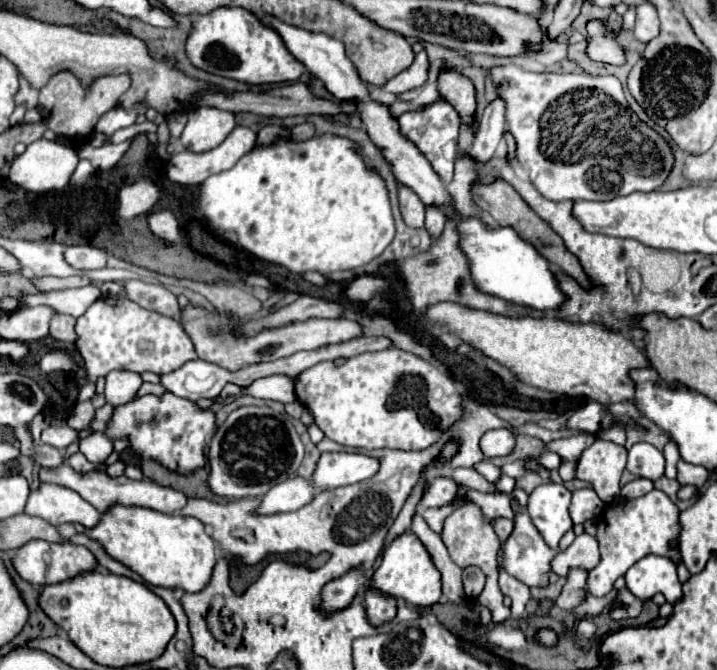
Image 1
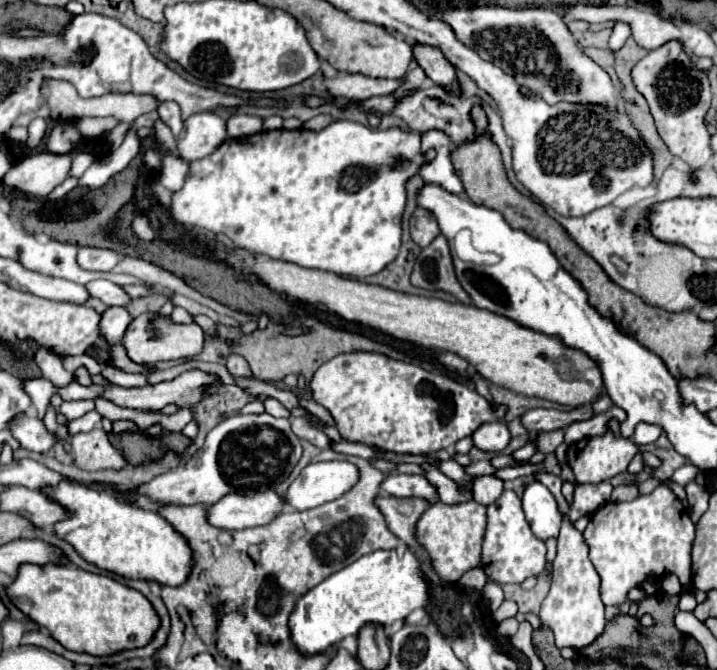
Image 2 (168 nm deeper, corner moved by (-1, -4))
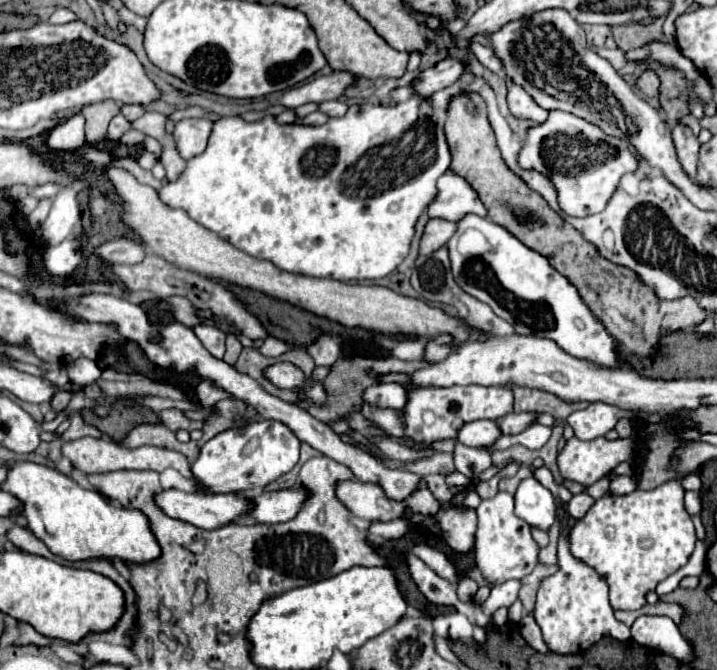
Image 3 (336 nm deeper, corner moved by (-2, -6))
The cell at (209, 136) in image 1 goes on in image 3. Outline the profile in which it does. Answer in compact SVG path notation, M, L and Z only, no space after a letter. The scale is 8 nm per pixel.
M187 118L177 122L173 136L177 142L179 154L189 160L197 154L205 152L205 146L209 142L209 134L213 130L213 122L205 118Z

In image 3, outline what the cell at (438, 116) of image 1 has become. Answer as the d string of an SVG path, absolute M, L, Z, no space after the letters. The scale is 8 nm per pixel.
M447 170L437 180L437 198L429 204L427 212L431 218L445 218L451 222L457 222L465 214L487 216L473 186L459 174L453 174L453 170Z

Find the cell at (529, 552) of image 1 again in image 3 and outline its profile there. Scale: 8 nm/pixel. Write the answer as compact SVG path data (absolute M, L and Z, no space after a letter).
M499 492L495 498L483 500L477 508L479 528L475 540L475 562L483 576L493 584L521 580L525 574L531 574L533 566L539 562L539 544L531 536L531 526L521 520L513 508L515 500L507 492Z

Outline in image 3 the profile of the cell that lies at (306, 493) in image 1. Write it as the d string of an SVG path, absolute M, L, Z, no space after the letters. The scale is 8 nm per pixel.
M163 490L155 502L171 518L185 520L203 530L217 530L217 526L227 526L233 520L241 518L245 510L253 510L253 502L245 502L245 494L209 494L209 492L181 492L181 490Z

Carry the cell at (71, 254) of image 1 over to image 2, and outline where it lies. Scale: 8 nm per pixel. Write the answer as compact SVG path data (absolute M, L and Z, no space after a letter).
M80 248L78 252L78 264L84 270L98 270L98 272L110 272L118 262L122 260L122 254L106 248Z

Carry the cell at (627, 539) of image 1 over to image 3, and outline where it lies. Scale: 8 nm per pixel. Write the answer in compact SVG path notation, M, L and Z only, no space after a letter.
M673 478L655 490L635 490L625 496L609 494L599 498L585 518L571 530L571 552L593 566L609 584L609 598L615 610L639 610L645 594L687 564L695 548L693 520L683 506L683 486Z

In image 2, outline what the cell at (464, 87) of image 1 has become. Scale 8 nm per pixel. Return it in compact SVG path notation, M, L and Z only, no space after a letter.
M416 42L416 44L412 44L412 54L414 54L414 60L422 66L426 76L434 84L450 88L456 82L454 66L444 58L444 54L438 48Z

